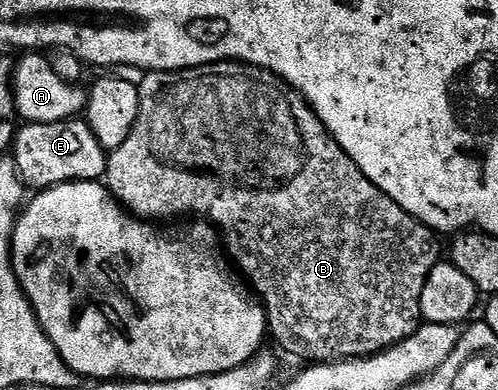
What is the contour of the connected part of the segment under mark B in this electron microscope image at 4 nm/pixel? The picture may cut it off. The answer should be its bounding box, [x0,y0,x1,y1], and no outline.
[106,61,441,363]

